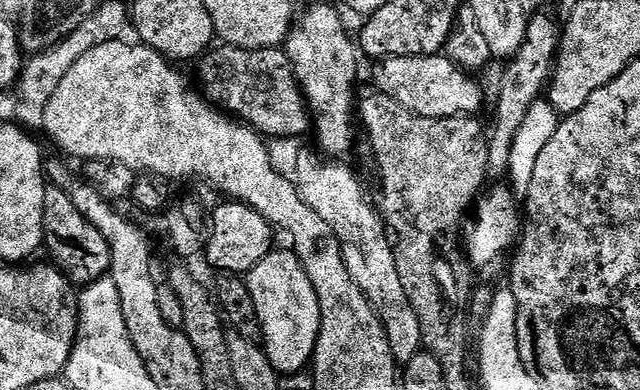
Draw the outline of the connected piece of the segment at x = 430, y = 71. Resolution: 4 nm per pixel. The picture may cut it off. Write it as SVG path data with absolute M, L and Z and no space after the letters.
M446 55L433 57L388 57L380 60L375 69L375 85L403 109L419 117L466 117L478 114L483 105L483 89L470 72L459 68Z

